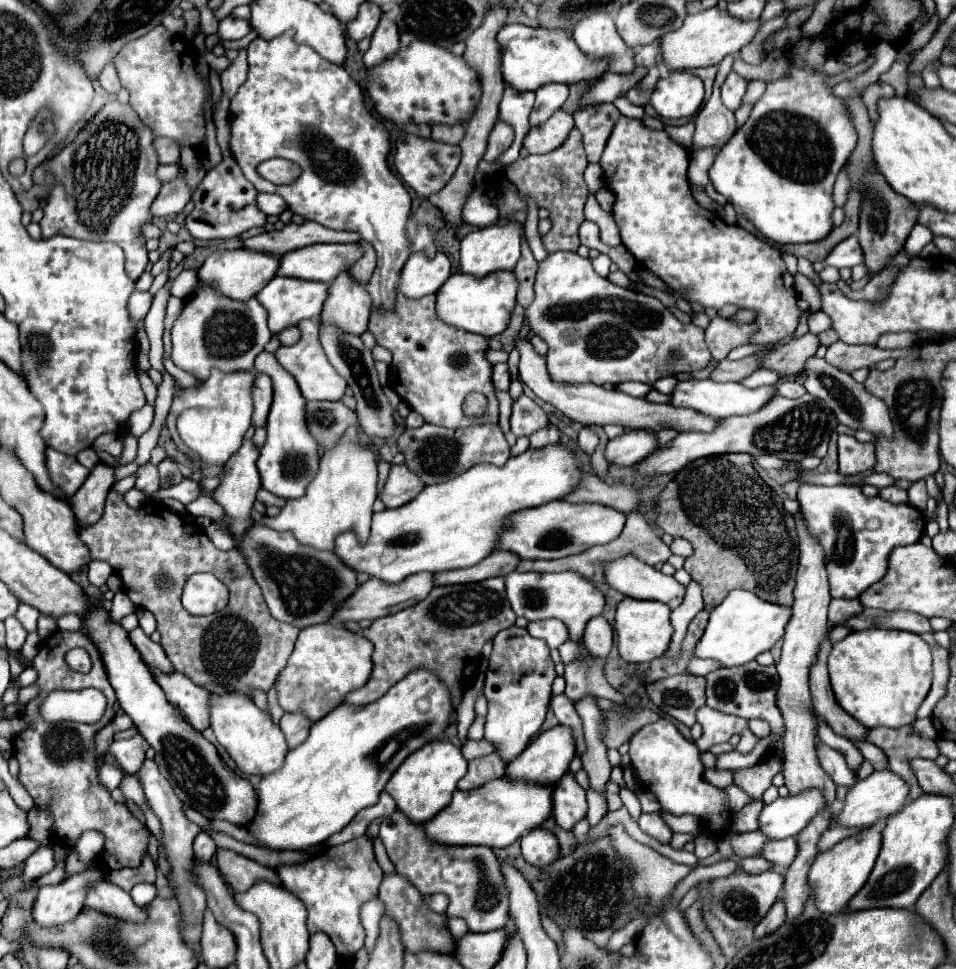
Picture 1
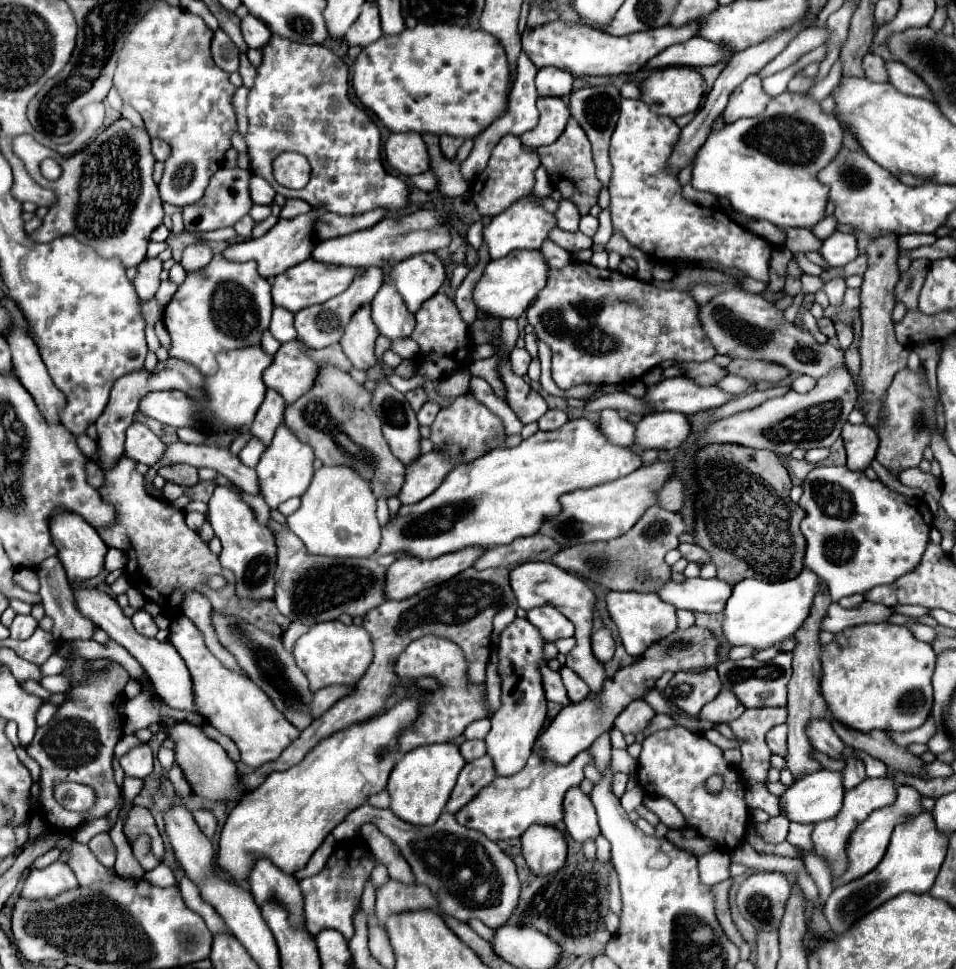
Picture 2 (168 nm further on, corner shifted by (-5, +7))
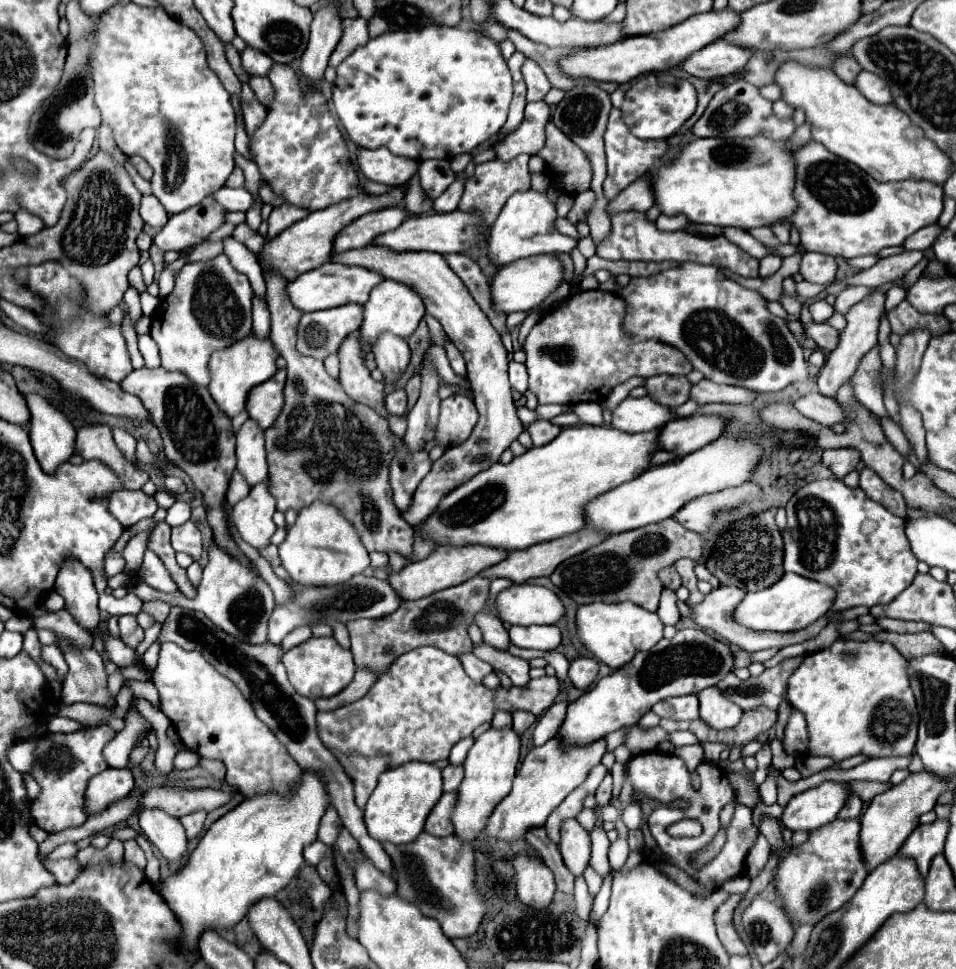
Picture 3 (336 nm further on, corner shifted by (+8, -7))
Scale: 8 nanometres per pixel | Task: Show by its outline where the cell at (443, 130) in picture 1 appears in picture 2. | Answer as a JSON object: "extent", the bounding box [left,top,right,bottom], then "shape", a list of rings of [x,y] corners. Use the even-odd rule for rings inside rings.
{"extent":[441,134,463,160],"shape":[[[443,134],[441,136],[441,150],[443,150],[443,154],[445,156],[449,156],[451,160],[455,160],[455,152],[457,152],[457,148],[463,144],[463,138],[459,136],[459,138],[453,138],[453,136],[447,136],[447,134]]]}

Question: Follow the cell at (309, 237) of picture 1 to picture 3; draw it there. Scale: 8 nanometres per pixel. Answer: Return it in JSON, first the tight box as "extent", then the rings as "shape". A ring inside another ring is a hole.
{"extent":[334,208,406,252],"shape":[[[386,208],[364,214],[340,232],[340,236],[334,240],[334,252],[344,252],[348,248],[364,248],[372,244],[374,238],[396,230],[404,222],[404,218],[406,214],[402,208]]]}

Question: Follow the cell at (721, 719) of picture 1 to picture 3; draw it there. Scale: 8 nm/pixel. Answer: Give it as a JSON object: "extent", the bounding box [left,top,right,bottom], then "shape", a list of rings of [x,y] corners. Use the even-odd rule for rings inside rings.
{"extent":[698,686,742,730],"shape":[[[716,686],[698,692],[698,700],[700,700],[700,718],[708,726],[716,730],[726,730],[734,728],[736,722],[740,722],[742,708],[730,702]]]}

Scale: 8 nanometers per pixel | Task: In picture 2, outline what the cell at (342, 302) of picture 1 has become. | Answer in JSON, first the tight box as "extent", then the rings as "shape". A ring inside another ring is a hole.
{"extent":[339,304,379,370],"shape":[[[363,304],[351,316],[349,324],[343,330],[339,344],[355,368],[367,370],[369,366],[377,364],[375,354],[373,354],[377,336],[379,336],[379,330],[371,320],[371,306]]]}

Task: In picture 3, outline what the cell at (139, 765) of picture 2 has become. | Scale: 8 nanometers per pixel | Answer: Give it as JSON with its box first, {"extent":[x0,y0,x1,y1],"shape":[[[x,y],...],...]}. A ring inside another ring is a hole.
{"extent":[84,768,134,816],"shape":[[[106,768],[88,782],[84,794],[84,812],[88,816],[104,812],[110,804],[126,798],[134,786],[134,778],[128,768]]]}

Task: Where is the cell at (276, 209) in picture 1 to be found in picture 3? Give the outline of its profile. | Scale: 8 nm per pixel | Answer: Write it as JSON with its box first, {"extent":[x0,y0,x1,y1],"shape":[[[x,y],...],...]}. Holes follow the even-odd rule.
{"extent":[212,188,254,212],"shape":[[[220,188],[218,192],[212,194],[212,198],[228,212],[246,212],[252,204],[254,204],[254,198],[252,194],[246,190],[246,188]]]}

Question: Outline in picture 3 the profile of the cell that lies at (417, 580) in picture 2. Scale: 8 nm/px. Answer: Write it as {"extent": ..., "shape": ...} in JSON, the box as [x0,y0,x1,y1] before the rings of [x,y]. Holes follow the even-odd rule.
{"extent":[388,544,510,600],"shape":[[[466,544],[464,548],[452,548],[452,546],[444,546],[444,548],[436,548],[428,558],[408,564],[402,572],[390,574],[388,582],[396,588],[396,592],[406,598],[406,600],[420,600],[424,596],[430,596],[434,592],[440,592],[444,588],[462,584],[466,580],[470,580],[472,576],[480,574],[482,570],[502,562],[510,552],[506,548],[488,548],[482,544]]]}

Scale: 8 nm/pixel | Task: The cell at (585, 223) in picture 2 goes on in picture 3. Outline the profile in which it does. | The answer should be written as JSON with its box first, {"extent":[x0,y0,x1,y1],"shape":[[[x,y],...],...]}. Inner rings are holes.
{"extent":[486,188,576,264],"shape":[[[534,188],[520,190],[510,196],[510,200],[504,204],[500,216],[488,230],[486,242],[488,242],[488,254],[498,264],[510,264],[520,258],[528,258],[542,252],[570,252],[576,242],[568,236],[562,236],[554,228],[556,220],[556,206],[548,200],[546,192],[538,192]]]}

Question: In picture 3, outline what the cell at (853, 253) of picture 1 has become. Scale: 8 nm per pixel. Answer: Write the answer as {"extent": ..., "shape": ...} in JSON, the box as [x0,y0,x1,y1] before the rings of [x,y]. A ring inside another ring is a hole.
{"extent":[800,252,836,286],"shape":[[[804,252],[800,262],[800,274],[806,282],[828,286],[834,282],[836,258],[818,252]]]}

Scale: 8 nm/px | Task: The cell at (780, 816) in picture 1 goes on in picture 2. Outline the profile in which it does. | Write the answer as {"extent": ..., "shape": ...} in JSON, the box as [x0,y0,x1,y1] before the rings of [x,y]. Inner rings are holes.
{"extent":[779,770,843,824],"shape":[[[821,770],[803,776],[797,780],[793,786],[789,786],[783,796],[779,798],[781,814],[787,816],[789,822],[801,822],[801,824],[815,824],[827,818],[833,818],[841,810],[843,802],[843,784],[841,784],[841,774],[831,772],[831,770]]]}

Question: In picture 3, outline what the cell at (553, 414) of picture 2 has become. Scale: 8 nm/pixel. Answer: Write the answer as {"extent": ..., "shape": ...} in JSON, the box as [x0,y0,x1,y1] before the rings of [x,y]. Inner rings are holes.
{"extent":[528,422,562,446],"shape":[[[534,422],[534,424],[528,426],[528,432],[532,436],[534,446],[544,446],[544,444],[552,442],[554,436],[558,436],[560,430],[562,430],[560,426],[554,426],[550,422]]]}

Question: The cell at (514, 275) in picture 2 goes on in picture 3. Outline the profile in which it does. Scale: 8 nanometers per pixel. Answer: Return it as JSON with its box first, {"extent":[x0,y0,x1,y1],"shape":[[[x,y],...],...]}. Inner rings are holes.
{"extent":[492,254,564,312],"shape":[[[538,254],[516,260],[500,268],[492,282],[492,298],[494,308],[500,312],[518,312],[518,310],[532,310],[542,304],[560,284],[564,282],[564,266],[556,254]]]}

